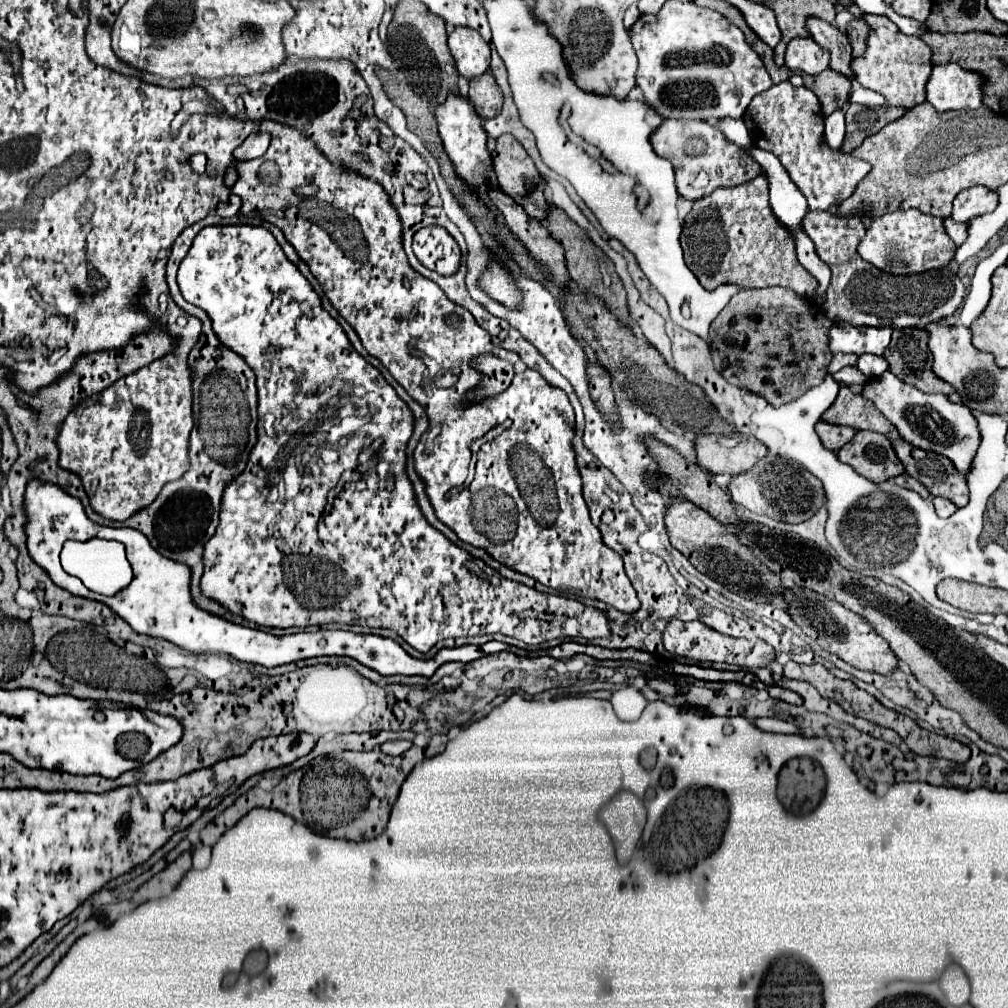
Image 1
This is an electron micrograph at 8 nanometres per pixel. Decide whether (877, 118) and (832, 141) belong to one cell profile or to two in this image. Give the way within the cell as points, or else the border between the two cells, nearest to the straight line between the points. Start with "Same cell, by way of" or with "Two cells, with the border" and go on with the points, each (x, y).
Two cells, with the border (841, 148), (846, 135), (846, 117), (844, 110)

